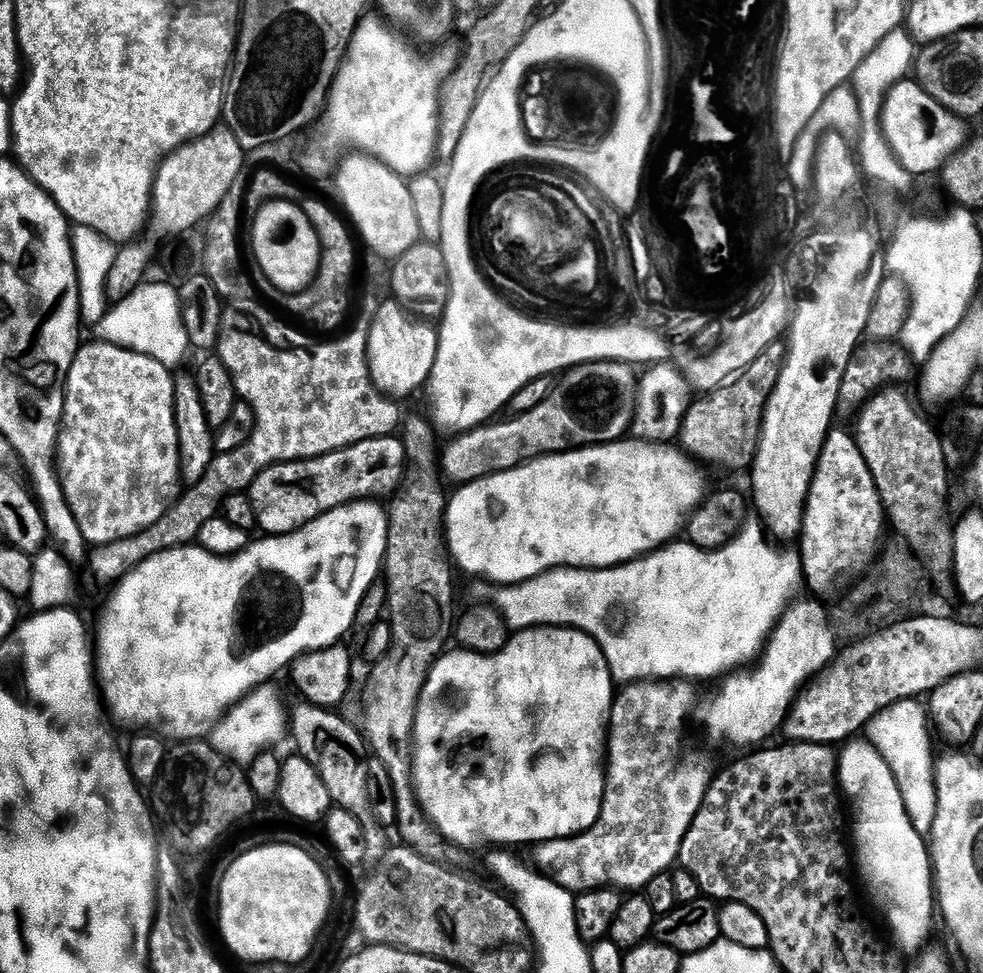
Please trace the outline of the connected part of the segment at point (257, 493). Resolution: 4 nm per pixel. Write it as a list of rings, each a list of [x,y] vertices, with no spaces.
[[[390,435],[363,440],[325,456],[270,466],[262,470],[258,478],[254,478],[246,495],[254,506],[261,533],[288,536],[343,504],[375,497],[375,492],[380,496],[388,496],[396,487],[399,489],[405,480],[404,442]]]

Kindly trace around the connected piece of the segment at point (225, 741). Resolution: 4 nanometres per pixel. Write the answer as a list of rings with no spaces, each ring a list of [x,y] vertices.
[[[271,683],[261,684],[259,688],[248,693],[240,703],[225,712],[216,727],[210,733],[210,743],[218,754],[222,754],[234,764],[247,766],[258,758],[258,754],[269,751],[286,736],[286,729],[290,724],[290,716],[286,711],[286,704],[280,701],[278,693],[272,689]]]

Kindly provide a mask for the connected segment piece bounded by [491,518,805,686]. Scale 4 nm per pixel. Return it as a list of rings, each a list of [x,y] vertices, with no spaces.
[[[749,518],[735,539],[713,552],[687,542],[673,542],[615,568],[555,568],[521,584],[497,587],[491,603],[512,630],[576,628],[590,634],[606,654],[617,685],[668,682],[671,676],[712,680],[723,672],[743,669],[747,660],[755,661],[763,653],[773,628],[789,611],[788,603],[800,584],[802,588],[805,583],[799,551],[783,552],[775,546],[780,547],[770,539],[764,524]]]

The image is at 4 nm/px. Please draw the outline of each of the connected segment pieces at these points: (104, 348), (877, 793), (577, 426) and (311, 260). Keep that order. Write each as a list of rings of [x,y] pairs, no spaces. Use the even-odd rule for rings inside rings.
[[[96,342],[85,343],[76,352],[72,369],[68,375],[68,386],[64,389],[64,420],[60,424],[60,442],[58,445],[58,471],[60,483],[64,485],[66,500],[78,526],[82,530],[85,541],[89,545],[99,546],[113,544],[122,538],[130,538],[139,532],[145,532],[154,522],[158,522],[176,503],[182,492],[180,478],[180,455],[178,454],[178,430],[174,418],[174,394],[176,382],[170,368],[162,362],[155,361],[146,354],[131,352],[130,349],[119,348],[113,344]]]
[[[856,738],[845,743],[838,764],[838,780],[841,787],[860,788],[856,792],[856,821],[850,828],[850,836],[856,839],[854,844],[854,864],[860,867],[860,876],[866,887],[872,891],[878,907],[888,919],[888,928],[896,935],[896,940],[908,952],[916,952],[928,940],[932,932],[932,912],[937,911],[938,904],[934,899],[934,869],[929,845],[925,837],[914,830],[898,790],[898,782],[882,754],[867,739]]]
[[[599,360],[594,364],[577,364],[575,368],[571,369],[563,377],[564,380],[559,381],[558,387],[552,391],[546,398],[546,402],[542,402],[542,406],[536,406],[529,412],[522,413],[520,415],[513,415],[511,418],[513,420],[504,420],[501,424],[496,424],[497,422],[489,422],[481,427],[471,429],[466,432],[459,433],[448,445],[443,445],[442,448],[442,476],[449,485],[459,486],[461,484],[469,484],[475,480],[481,480],[487,476],[493,476],[499,472],[505,472],[506,470],[514,470],[518,466],[523,464],[529,464],[531,460],[541,460],[543,456],[553,456],[559,452],[573,452],[575,448],[593,448],[595,444],[612,444],[615,440],[623,440],[629,435],[630,429],[632,427],[633,419],[636,415],[636,394],[638,391],[638,372],[635,367],[631,364],[619,364],[616,360]]]
[[[275,200],[262,206],[253,220],[256,221],[252,224],[252,252],[257,266],[277,288],[277,293],[291,294],[309,288],[320,268],[320,243],[314,226],[310,226],[310,218],[306,218],[299,203]]]

